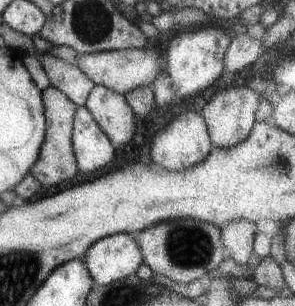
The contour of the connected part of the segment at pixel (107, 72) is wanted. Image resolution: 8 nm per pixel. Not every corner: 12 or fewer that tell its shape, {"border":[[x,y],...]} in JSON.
{"border":[[144,48],[78,55],[95,85],[125,94],[165,63]]}

